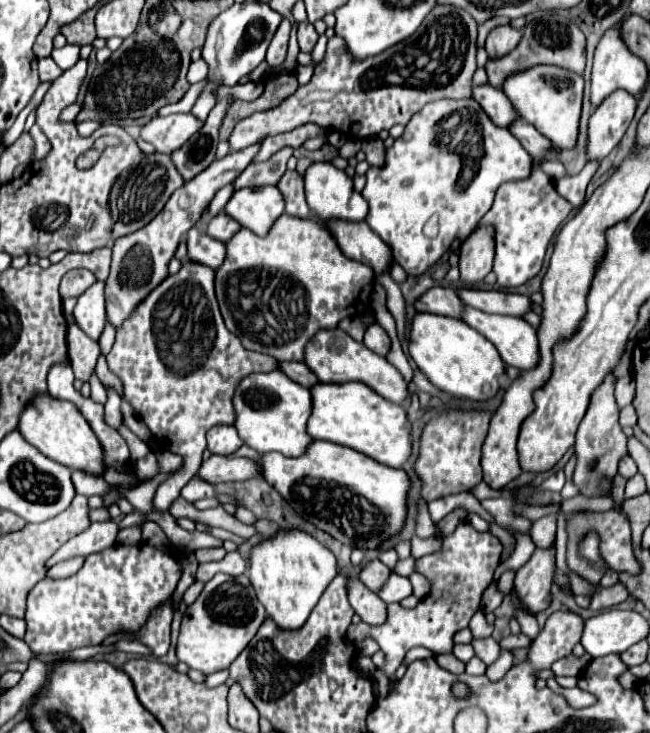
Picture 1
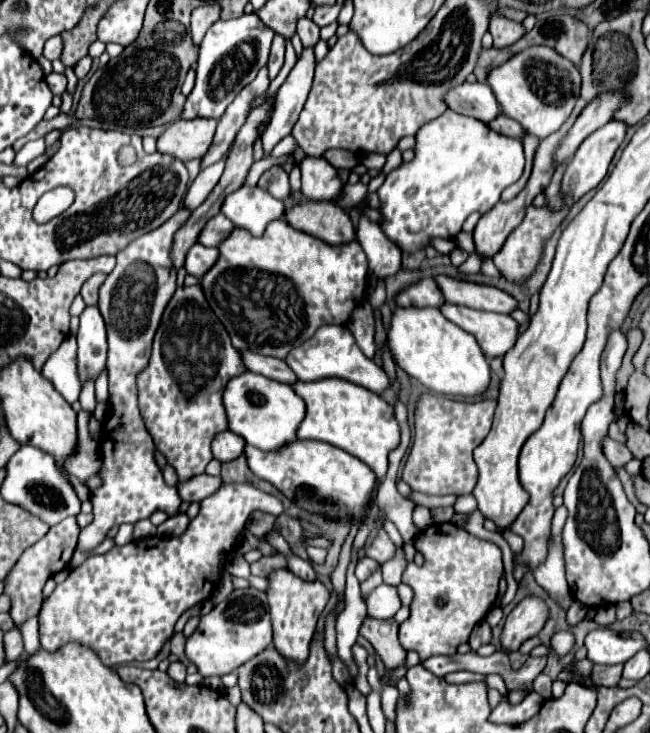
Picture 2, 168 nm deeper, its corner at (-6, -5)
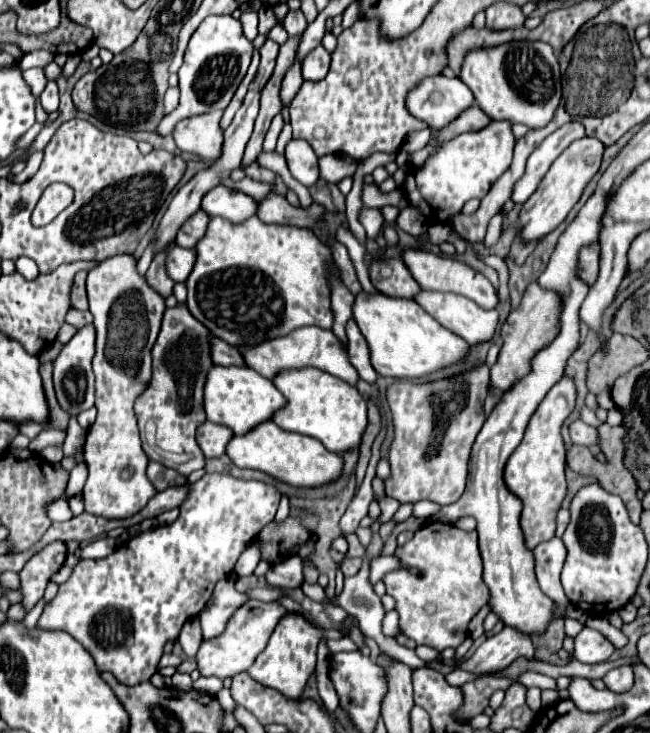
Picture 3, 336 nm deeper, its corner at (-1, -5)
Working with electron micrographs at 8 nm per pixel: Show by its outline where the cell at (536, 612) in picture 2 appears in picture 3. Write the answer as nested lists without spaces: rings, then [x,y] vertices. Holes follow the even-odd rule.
[[[503,627],[501,633],[487,639],[471,657],[465,657],[461,669],[473,675],[489,675],[507,669],[519,657],[533,661],[535,647],[531,637],[511,627]]]

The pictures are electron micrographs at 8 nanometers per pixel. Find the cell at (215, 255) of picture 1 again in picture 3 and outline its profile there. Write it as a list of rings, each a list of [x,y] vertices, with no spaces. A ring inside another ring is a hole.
[[[171,247],[167,253],[167,275],[175,281],[187,281],[191,269],[195,265],[195,253],[193,249],[183,249],[183,247]]]

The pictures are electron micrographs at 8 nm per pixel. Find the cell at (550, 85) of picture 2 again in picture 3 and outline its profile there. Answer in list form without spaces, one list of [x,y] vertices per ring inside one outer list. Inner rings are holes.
[[[511,41],[497,47],[469,49],[459,79],[471,89],[475,103],[491,119],[523,123],[529,129],[545,127],[561,101],[559,61],[551,45],[543,41]]]

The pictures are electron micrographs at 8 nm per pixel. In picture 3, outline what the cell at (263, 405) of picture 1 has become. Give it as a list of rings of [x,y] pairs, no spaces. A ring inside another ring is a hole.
[[[213,365],[207,373],[207,381],[203,389],[203,407],[207,421],[227,425],[233,433],[251,431],[255,425],[271,419],[273,413],[283,405],[285,405],[285,397],[279,393],[273,381],[265,379],[263,375],[255,373],[249,367]]]

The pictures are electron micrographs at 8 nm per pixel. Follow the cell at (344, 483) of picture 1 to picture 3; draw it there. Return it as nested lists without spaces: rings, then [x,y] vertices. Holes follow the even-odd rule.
[[[273,421],[259,423],[255,429],[251,429],[251,433],[233,435],[231,441],[227,443],[225,453],[237,467],[259,469],[295,487],[317,487],[335,481],[341,475],[343,467],[343,459],[337,453],[327,451],[317,439],[299,433],[289,433],[277,427]]]

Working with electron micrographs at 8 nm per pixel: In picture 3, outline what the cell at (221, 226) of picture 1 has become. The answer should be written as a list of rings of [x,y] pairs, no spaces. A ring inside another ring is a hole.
[[[195,211],[179,229],[177,237],[175,237],[175,243],[179,247],[185,247],[185,249],[193,249],[193,245],[203,237],[205,229],[207,229],[207,223],[209,223],[209,217],[205,211]]]

